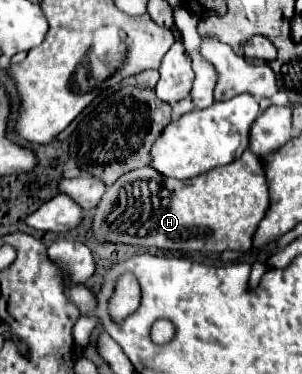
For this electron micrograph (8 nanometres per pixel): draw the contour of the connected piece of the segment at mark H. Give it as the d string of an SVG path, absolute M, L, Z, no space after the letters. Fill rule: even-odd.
M246 149L246 153L232 161L226 167L212 169L210 173L198 175L188 181L168 179L152 167L134 169L124 173L112 187L108 187L106 195L102 197L92 231L98 241L112 241L112 243L126 243L126 245L142 245L142 247L156 247L164 251L250 251L252 237L266 217L270 207L270 191L264 173L262 161Z

